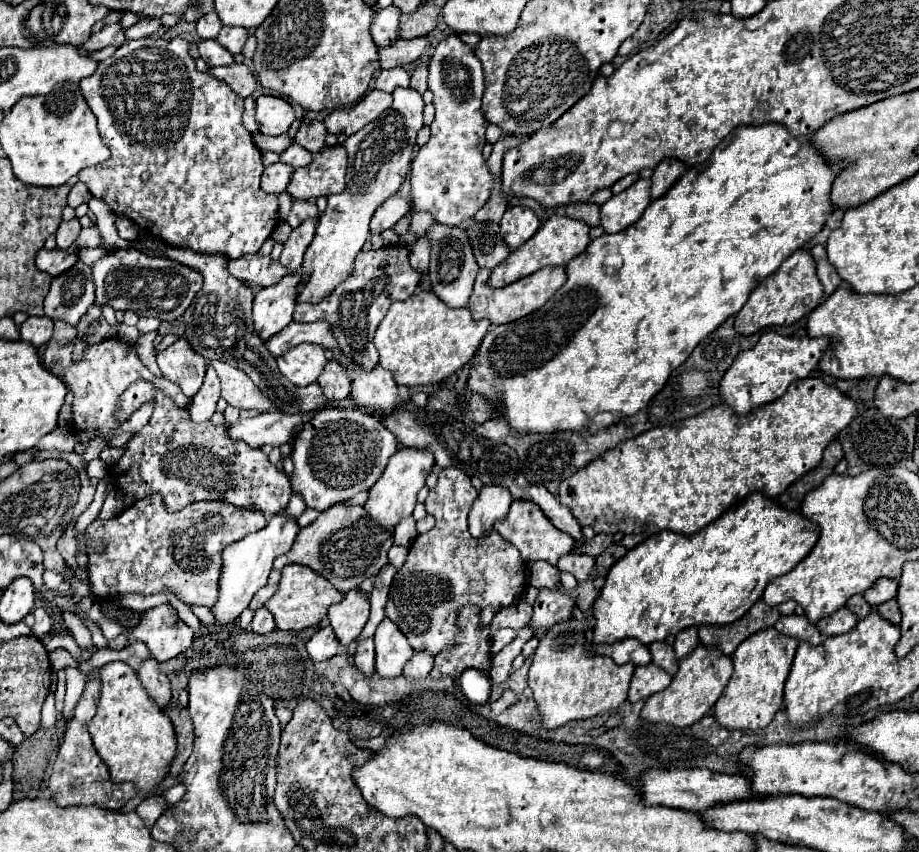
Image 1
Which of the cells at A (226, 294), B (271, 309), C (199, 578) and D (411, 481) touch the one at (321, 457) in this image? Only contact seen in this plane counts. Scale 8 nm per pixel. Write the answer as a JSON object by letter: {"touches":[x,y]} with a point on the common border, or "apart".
{"A":{"touches":[318,410]},"B":"apart","C":"apart","D":{"touches":[384,468]}}

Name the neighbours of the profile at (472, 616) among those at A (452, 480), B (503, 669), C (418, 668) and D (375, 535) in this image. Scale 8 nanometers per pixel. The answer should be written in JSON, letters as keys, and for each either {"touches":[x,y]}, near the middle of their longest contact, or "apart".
{"A":{"touches":[457,625]},"B":{"touches":[490,664]},"C":{"touches":[432,666]},"D":"apart"}

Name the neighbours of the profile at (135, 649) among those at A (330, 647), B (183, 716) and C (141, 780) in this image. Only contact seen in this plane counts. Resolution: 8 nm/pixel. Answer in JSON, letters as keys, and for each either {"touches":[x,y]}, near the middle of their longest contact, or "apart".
{"A":"apart","B":"apart","C":{"touches":[124,663]}}

